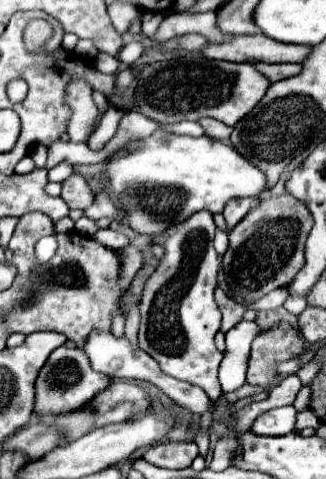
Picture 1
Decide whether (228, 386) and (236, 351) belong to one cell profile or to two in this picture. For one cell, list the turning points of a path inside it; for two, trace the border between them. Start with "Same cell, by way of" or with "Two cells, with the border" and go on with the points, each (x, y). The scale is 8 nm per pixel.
Same cell, by way of (233, 369)

